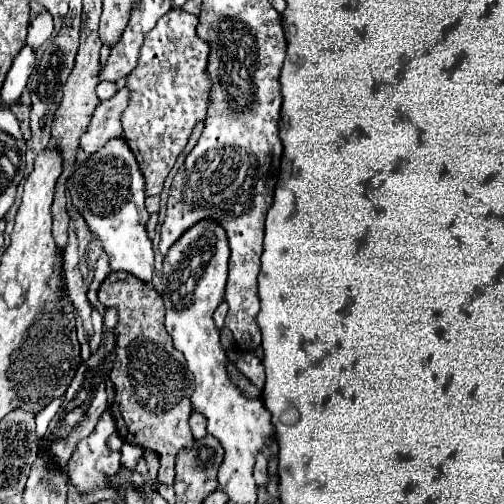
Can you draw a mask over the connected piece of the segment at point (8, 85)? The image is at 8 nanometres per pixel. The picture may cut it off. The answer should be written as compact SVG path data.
M25 45L13 59L13 65L5 77L5 83L3 83L3 91L1 91L1 99L7 103L7 105L13 105L19 101L25 85L27 85L27 79L29 75L33 73L33 67L35 67L35 51Z

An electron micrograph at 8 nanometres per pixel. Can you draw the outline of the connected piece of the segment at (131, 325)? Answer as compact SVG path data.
M111 273L99 289L99 301L119 309L117 361L109 375L115 387L111 413L117 433L131 445L155 451L161 459L159 483L173 485L177 453L193 447L189 429L193 373L187 369L185 357L173 347L171 335L163 325L163 297L129 273Z

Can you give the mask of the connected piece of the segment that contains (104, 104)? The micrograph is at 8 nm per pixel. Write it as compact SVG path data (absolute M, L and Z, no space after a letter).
M121 89L113 99L101 101L97 113L91 119L89 131L81 137L81 149L87 155L97 153L107 141L121 137L121 115L129 103L129 89Z

